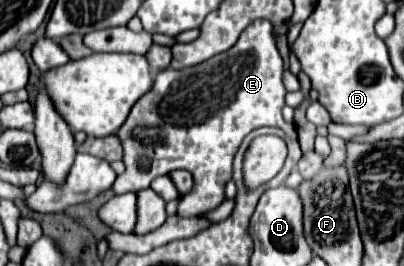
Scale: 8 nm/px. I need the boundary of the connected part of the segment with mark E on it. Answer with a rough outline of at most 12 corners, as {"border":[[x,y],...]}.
{"border":[[273,23],[157,73],[117,133],[115,195],[193,173],[177,213],[225,201],[235,151],[287,89]]}

